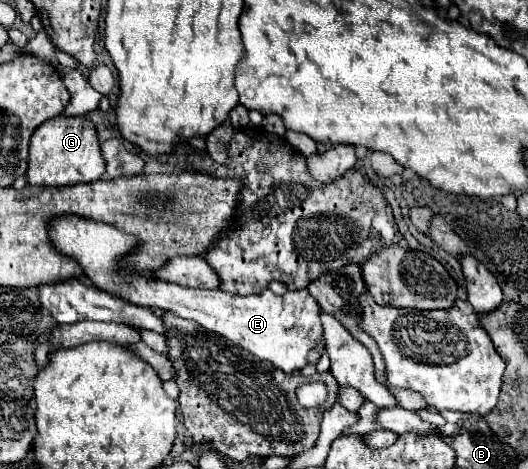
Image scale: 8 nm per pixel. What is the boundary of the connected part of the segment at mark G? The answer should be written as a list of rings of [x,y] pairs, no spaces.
[[[58,115],[44,121],[30,141],[30,163],[26,179],[32,185],[64,187],[74,183],[92,183],[104,173],[104,157],[100,151],[96,125],[88,117],[64,117]]]

